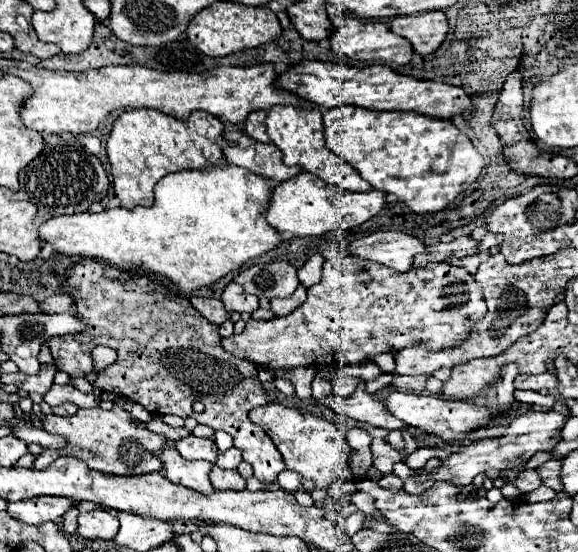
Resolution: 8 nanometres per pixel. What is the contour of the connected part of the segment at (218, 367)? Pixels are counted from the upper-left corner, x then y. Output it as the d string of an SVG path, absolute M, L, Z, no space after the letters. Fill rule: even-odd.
M78 259L68 271L64 281L66 293L74 299L76 317L84 319L88 323L88 331L82 331L80 335L62 335L48 339L52 357L60 371L82 377L88 371L94 371L94 363L90 357L90 351L96 345L108 345L116 349L118 361L98 373L98 379L94 383L100 391L112 391L116 395L122 395L138 405L142 405L148 413L164 413L164 415L178 415L182 419L192 417L200 425L208 425L214 431L226 431L234 439L234 447L242 451L244 459L254 467L254 477L266 485L274 485L280 471L286 467L282 465L282 455L270 441L270 437L248 419L248 411L256 405L266 405L268 395L258 379L258 369L248 359L236 359L234 355L228 355L220 347L218 327L206 321L186 297L174 295L168 287L156 285L148 277L148 273L136 273L136 271L120 271L108 263L100 263L96 259ZM200 401L204 403L204 411L200 415L194 413L192 403Z

